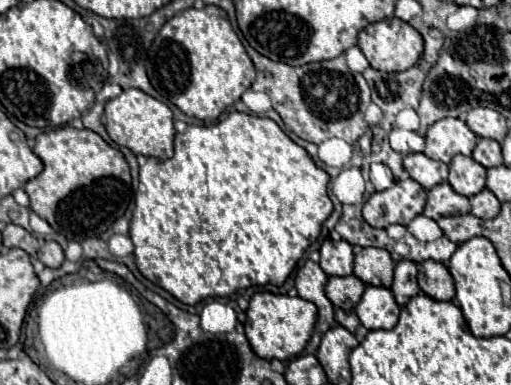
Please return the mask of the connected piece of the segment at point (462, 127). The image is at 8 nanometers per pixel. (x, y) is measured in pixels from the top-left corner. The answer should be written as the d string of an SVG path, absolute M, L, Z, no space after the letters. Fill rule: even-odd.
M441 119L427 129L425 155L449 163L453 155L471 155L477 145L477 135L461 119Z

